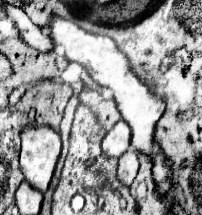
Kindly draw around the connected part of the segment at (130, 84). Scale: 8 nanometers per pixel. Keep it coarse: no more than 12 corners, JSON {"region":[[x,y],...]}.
{"region":[[52,16],[46,32],[66,60],[114,92],[132,146],[154,158],[160,194],[170,162],[156,148],[164,100],[132,74],[112,38]]}

